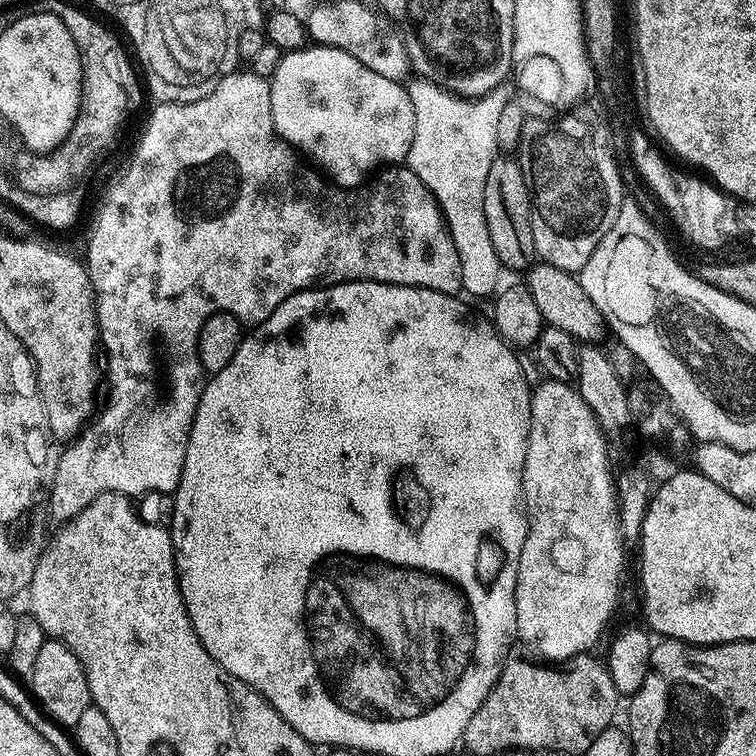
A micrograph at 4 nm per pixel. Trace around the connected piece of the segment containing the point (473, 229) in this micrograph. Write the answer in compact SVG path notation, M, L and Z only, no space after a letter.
M409 79L406 84L410 102L414 102L414 142L408 151L406 166L422 178L440 205L448 236L454 250L458 250L458 262L462 262L463 291L472 296L491 297L501 287L502 265L490 240L490 226L486 226L484 191L490 162L494 162L498 154L495 138L498 118L502 108L514 98L513 85L498 84L488 92L469 98L449 91L435 79L416 79Z

